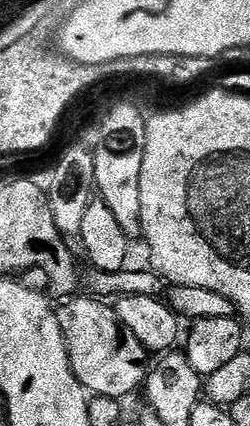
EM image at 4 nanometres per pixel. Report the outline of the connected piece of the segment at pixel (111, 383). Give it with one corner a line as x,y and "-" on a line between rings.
83,294
71,298
62,309
58,309
61,334
67,343
67,353
73,374
92,397
104,396
110,400
122,401
147,383
149,353
137,338
123,330
110,303

